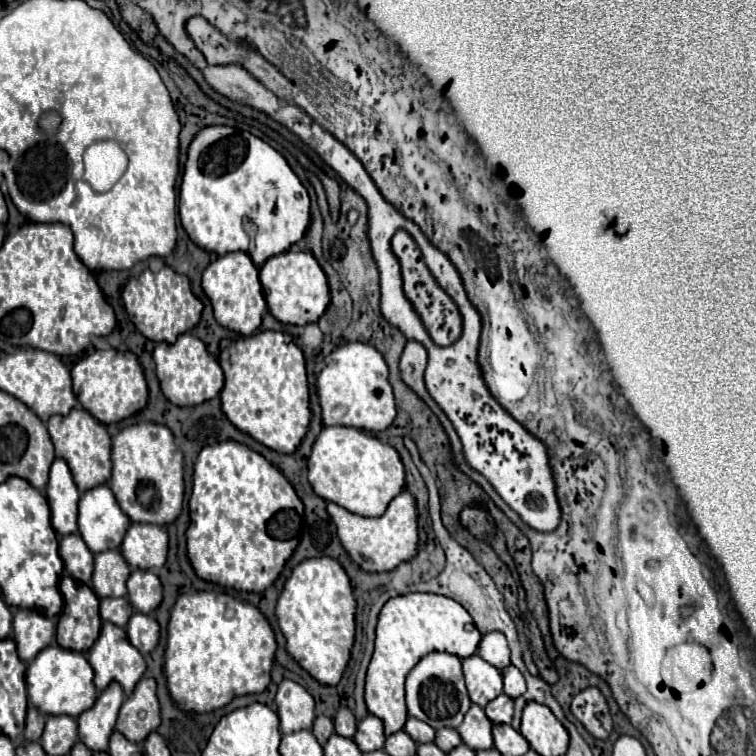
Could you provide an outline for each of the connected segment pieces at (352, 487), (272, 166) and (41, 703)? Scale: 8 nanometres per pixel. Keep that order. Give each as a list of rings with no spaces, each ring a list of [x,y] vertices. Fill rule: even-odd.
[[[323,427],[309,457],[309,483],[325,501],[333,501],[361,517],[381,517],[391,499],[405,487],[405,467],[399,453],[355,427]]]
[[[227,125],[203,127],[187,151],[187,163],[179,189],[179,217],[191,241],[201,249],[217,255],[243,251],[251,255],[257,267],[261,267],[267,259],[289,251],[291,245],[305,235],[309,227],[309,193],[291,171],[289,163],[269,143]],[[245,219],[257,227],[255,237],[247,235],[243,225]]]
[[[49,645],[27,667],[27,695],[29,701],[45,715],[69,715],[77,719],[97,699],[93,667],[81,653],[61,649],[59,645]]]

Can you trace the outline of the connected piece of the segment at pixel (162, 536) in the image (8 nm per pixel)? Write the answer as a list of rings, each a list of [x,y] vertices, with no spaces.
[[[131,523],[121,553],[131,569],[159,569],[167,561],[169,537],[159,525]]]

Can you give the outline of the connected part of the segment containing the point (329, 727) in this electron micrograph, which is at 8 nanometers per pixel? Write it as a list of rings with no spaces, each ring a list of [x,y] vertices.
[[[319,715],[319,717],[315,719],[315,723],[313,723],[313,735],[317,737],[317,741],[319,741],[321,745],[325,745],[327,739],[329,739],[333,733],[335,733],[335,729],[333,729],[333,721],[331,721],[329,717]]]

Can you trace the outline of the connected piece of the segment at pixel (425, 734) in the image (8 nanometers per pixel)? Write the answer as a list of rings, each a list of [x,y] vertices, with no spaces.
[[[415,717],[407,719],[405,731],[411,735],[411,739],[415,743],[433,743],[435,741],[435,731],[427,723],[423,723],[423,721],[415,719]]]

